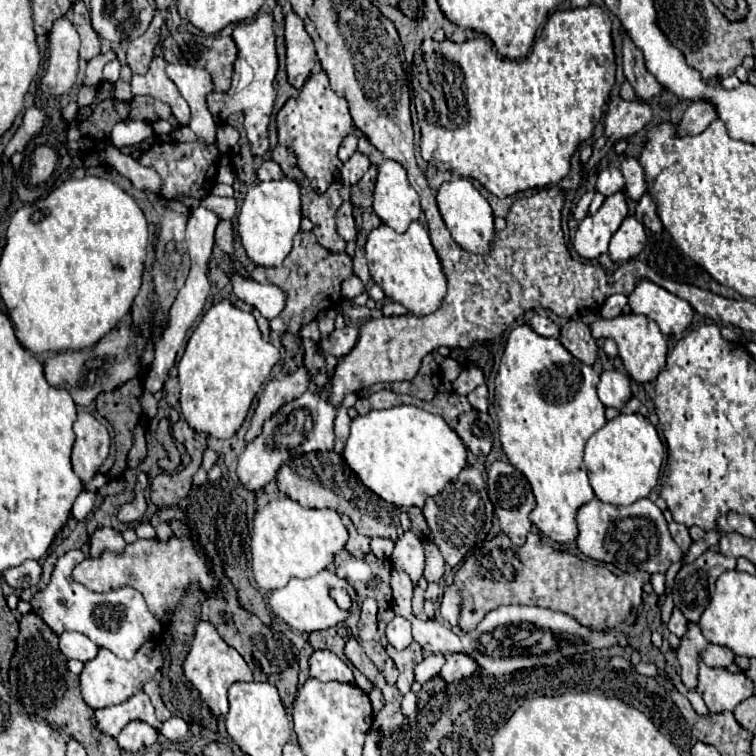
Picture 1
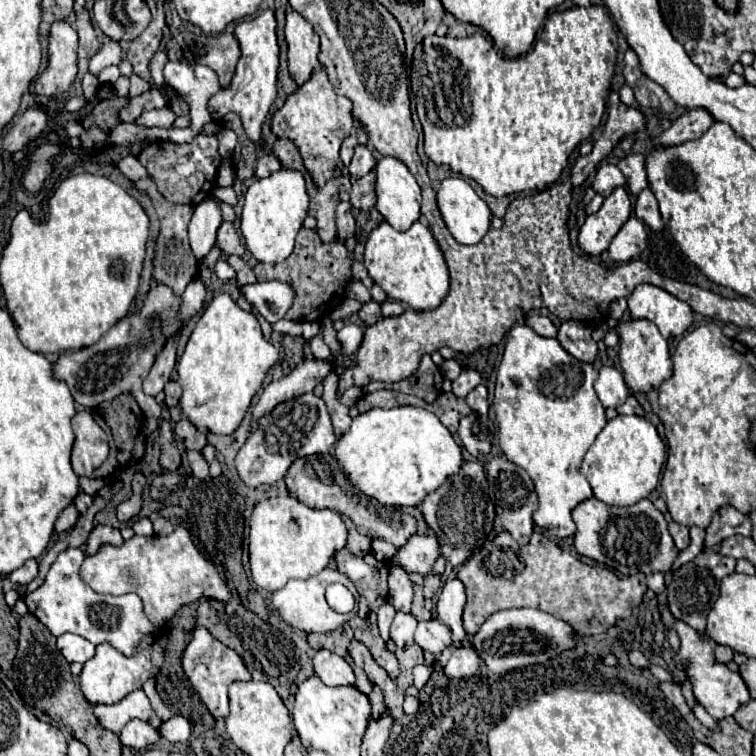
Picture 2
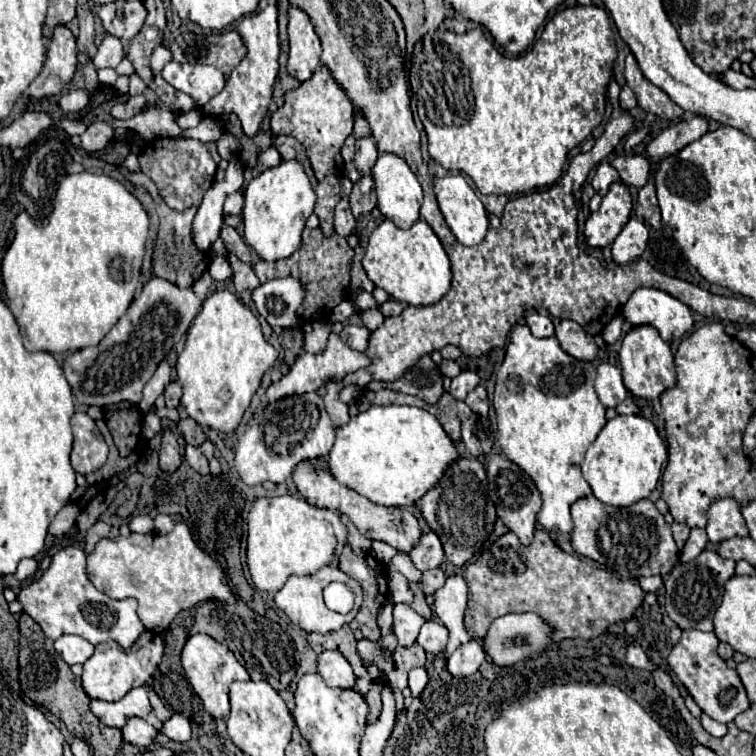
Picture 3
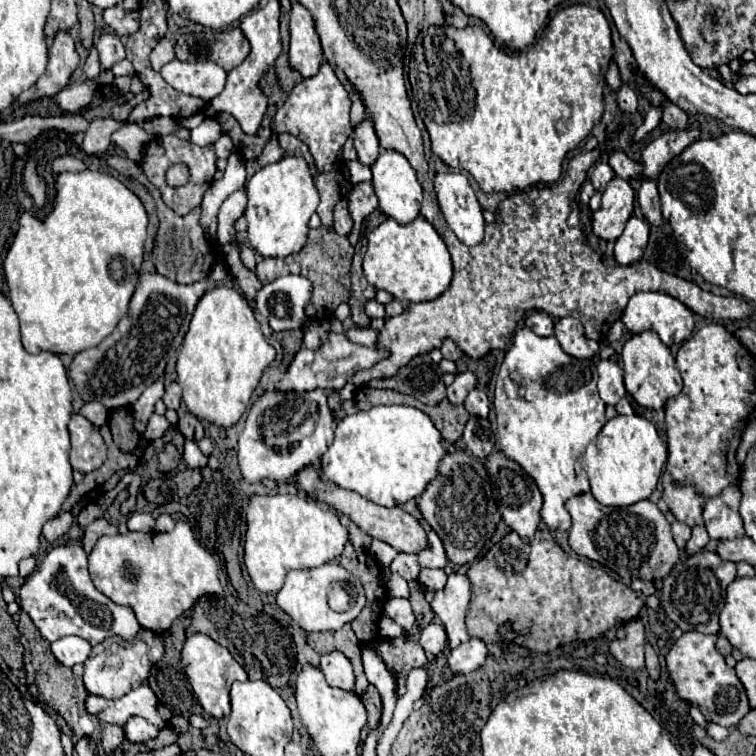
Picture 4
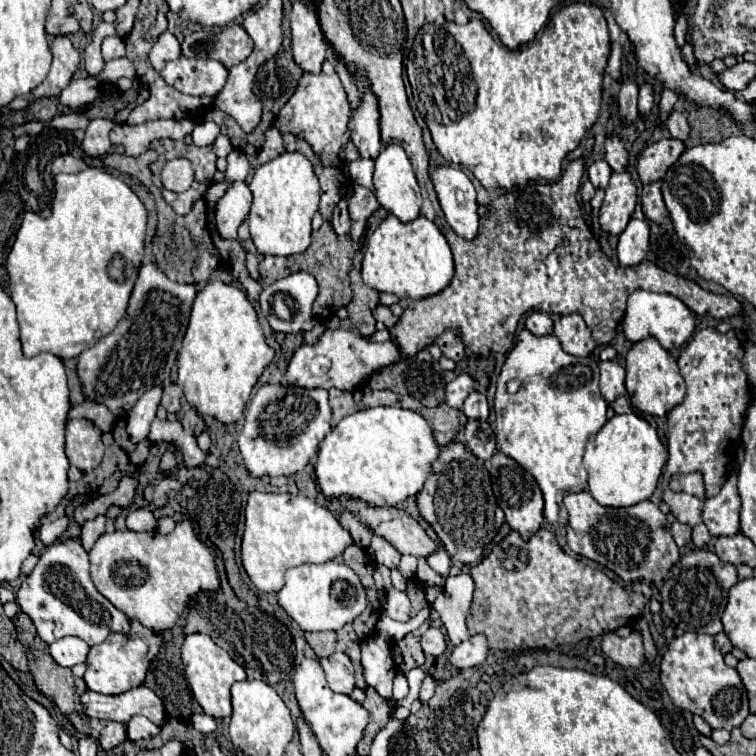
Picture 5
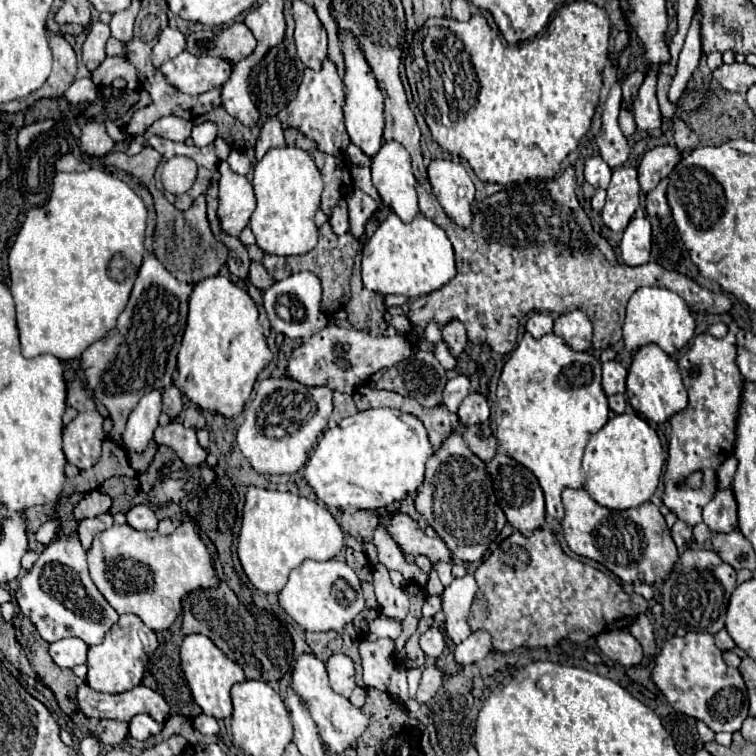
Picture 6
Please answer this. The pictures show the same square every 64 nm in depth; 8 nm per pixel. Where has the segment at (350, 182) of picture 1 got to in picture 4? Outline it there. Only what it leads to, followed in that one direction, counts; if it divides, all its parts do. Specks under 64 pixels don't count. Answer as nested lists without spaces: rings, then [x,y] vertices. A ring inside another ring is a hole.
[[[366,118],[362,124],[358,124],[354,128],[352,138],[354,138],[356,152],[358,152],[358,160],[364,166],[372,166],[380,154],[380,144],[378,144],[378,138],[376,138],[376,132],[374,132],[370,118]]]

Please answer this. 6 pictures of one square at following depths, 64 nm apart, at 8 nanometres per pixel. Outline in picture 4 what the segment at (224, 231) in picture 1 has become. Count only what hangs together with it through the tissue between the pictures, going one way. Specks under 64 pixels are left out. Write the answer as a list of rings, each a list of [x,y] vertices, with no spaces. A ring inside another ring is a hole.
[[[236,238],[232,240],[232,244],[236,244],[238,248],[240,248],[240,258],[242,258],[242,262],[244,262],[244,266],[246,268],[250,268],[250,270],[254,270],[256,268],[256,260],[254,260],[254,250],[252,248],[248,248],[248,246],[244,246],[244,244],[240,244]]]

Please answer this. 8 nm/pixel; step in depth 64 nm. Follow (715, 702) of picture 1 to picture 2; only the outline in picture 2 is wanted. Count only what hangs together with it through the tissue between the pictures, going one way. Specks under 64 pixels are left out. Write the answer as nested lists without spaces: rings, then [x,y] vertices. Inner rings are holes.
[[[674,620],[674,622],[672,622],[672,628],[678,632],[680,642],[682,642],[682,648],[680,648],[680,652],[676,654],[674,662],[676,662],[676,666],[682,668],[682,670],[686,672],[686,676],[690,678],[690,682],[692,682],[692,686],[694,686],[694,696],[696,696],[696,700],[698,700],[698,702],[706,708],[706,712],[712,714],[716,720],[726,718],[726,716],[732,716],[744,702],[750,700],[750,692],[748,692],[748,686],[744,684],[742,676],[740,676],[738,672],[728,670],[726,664],[716,662],[716,658],[714,658],[714,648],[716,648],[716,644],[714,644],[708,636],[696,632],[694,628],[688,628],[688,624],[684,624],[682,620]]]

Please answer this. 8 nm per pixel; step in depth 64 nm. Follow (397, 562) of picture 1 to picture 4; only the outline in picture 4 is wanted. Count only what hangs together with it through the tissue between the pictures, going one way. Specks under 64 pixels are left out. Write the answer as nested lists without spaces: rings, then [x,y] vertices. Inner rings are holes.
[[[431,530],[427,533],[428,548],[420,550],[416,556],[418,556],[418,564],[422,568],[444,568],[448,564],[448,558],[446,558],[446,552],[444,552],[444,546],[438,538],[438,534]]]

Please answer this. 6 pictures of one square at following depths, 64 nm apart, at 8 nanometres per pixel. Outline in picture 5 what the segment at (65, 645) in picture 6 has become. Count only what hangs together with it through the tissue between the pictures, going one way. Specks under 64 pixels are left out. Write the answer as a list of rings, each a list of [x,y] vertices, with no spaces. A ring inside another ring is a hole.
[[[66,636],[66,638],[60,638],[60,640],[50,644],[52,658],[60,666],[66,666],[66,668],[72,668],[74,664],[86,662],[88,650],[90,650],[90,646],[84,640],[76,638],[76,636]]]

